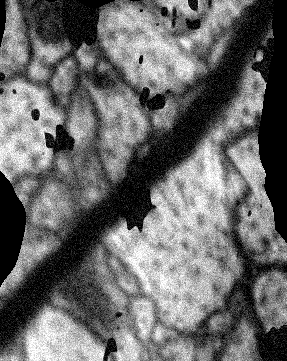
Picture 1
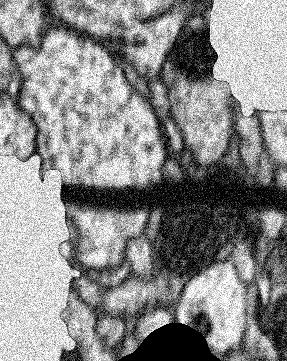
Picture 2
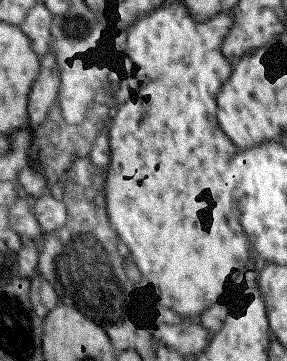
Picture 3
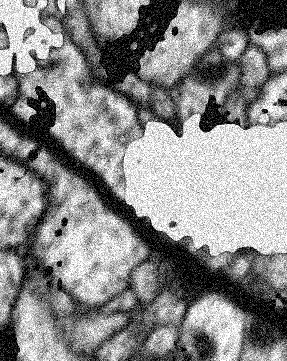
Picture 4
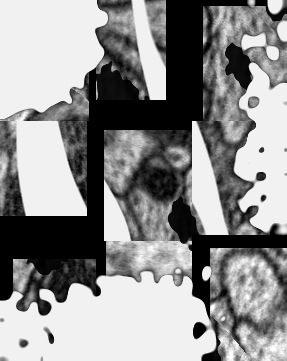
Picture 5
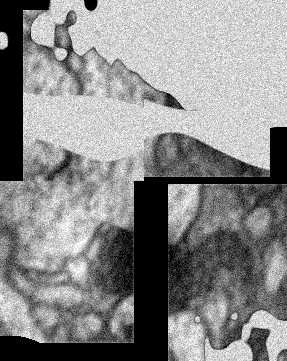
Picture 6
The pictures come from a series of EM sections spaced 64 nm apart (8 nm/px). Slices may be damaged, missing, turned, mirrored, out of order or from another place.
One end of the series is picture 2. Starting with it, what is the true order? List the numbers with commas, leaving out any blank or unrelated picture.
2, 6, 5, 3, 4, 1

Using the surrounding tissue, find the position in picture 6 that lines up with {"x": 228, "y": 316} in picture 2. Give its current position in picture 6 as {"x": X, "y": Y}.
{"x": 192, "y": 359}

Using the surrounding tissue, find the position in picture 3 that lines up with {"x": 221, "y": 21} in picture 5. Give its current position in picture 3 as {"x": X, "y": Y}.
{"x": 201, "y": 98}

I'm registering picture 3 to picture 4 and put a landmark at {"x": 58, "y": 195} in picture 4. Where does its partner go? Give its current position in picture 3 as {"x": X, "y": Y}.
{"x": 229, "y": 211}

